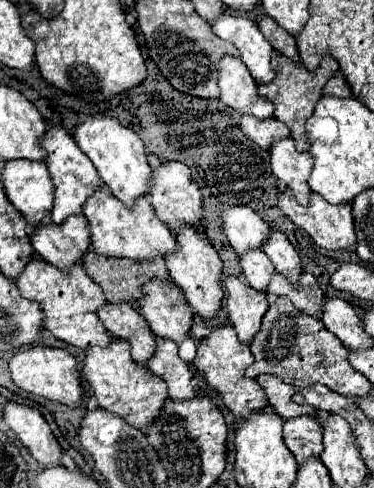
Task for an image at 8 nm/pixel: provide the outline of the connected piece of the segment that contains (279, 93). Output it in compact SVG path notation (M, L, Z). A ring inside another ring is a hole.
M273 52L271 64L273 64L273 70L275 70L277 76L275 76L275 80L271 84L261 84L259 92L261 92L263 98L267 98L269 102L275 104L275 118L281 120L291 130L291 138L295 140L295 148L299 152L307 152L309 150L309 142L305 138L305 122L315 110L317 98L321 98L323 86L339 70L339 64L333 58L325 56L321 66L315 72L309 72L305 66L295 64L293 60L289 60L287 56L281 56L277 52Z

